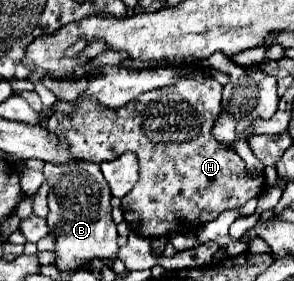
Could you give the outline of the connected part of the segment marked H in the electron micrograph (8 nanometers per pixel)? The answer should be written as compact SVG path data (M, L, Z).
M182 80L174 86L150 90L142 94L138 100L116 108L106 110L102 104L94 100L94 96L86 96L82 102L76 104L76 110L70 114L52 114L46 120L48 132L64 138L70 142L70 152L82 160L90 162L104 162L110 156L120 156L124 152L134 152L140 162L140 178L136 186L122 198L122 212L124 220L128 222L130 230L144 238L160 238L160 236L174 236L174 234L196 234L202 224L208 224L218 218L218 214L226 210L236 210L244 206L250 198L260 196L264 192L264 174L248 174L246 162L230 148L222 148L218 140L214 140L212 128L222 112L222 86L212 80Z

